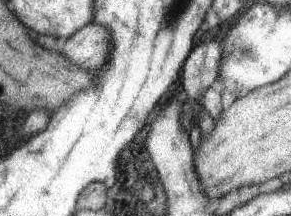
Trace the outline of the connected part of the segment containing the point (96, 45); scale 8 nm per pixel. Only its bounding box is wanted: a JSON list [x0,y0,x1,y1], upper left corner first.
[57,24,111,71]

